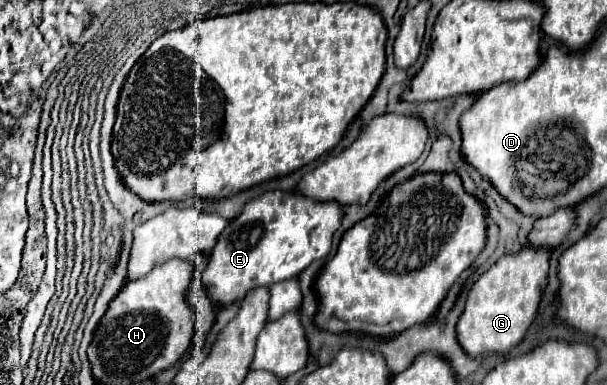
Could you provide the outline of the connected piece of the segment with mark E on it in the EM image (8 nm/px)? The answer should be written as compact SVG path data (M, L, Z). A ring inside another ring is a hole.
M266 191L258 199L252 199L240 217L228 223L226 231L218 237L218 243L214 247L214 253L208 261L208 265L202 271L202 287L206 295L216 305L230 305L236 301L242 301L248 291L254 287L270 287L278 281L298 277L312 261L324 259L330 253L332 247L332 235L340 227L342 221L342 207L336 201L320 203L314 201L302 193L292 191Z

